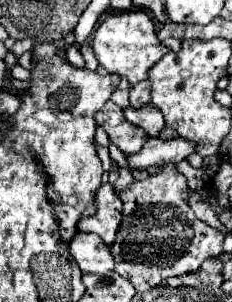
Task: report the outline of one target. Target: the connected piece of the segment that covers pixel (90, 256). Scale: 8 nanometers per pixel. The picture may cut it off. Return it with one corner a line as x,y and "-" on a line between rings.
77,233
69,243
69,253
83,273
113,271
111,251
95,233

